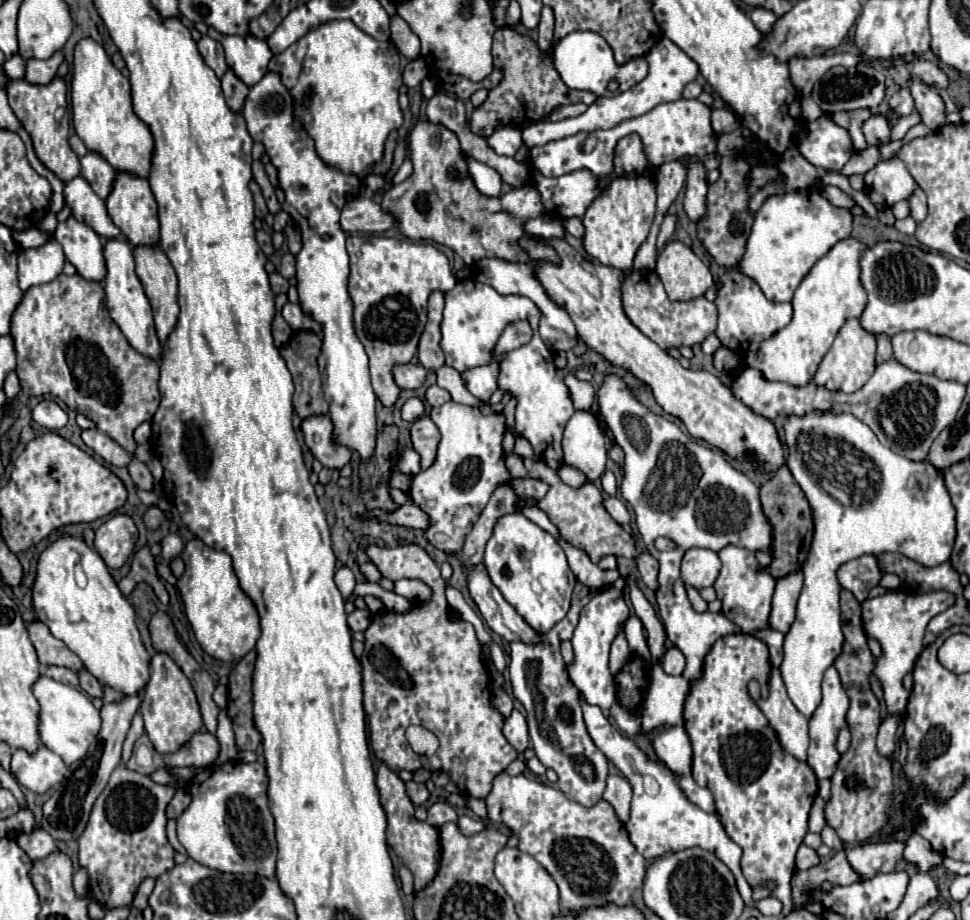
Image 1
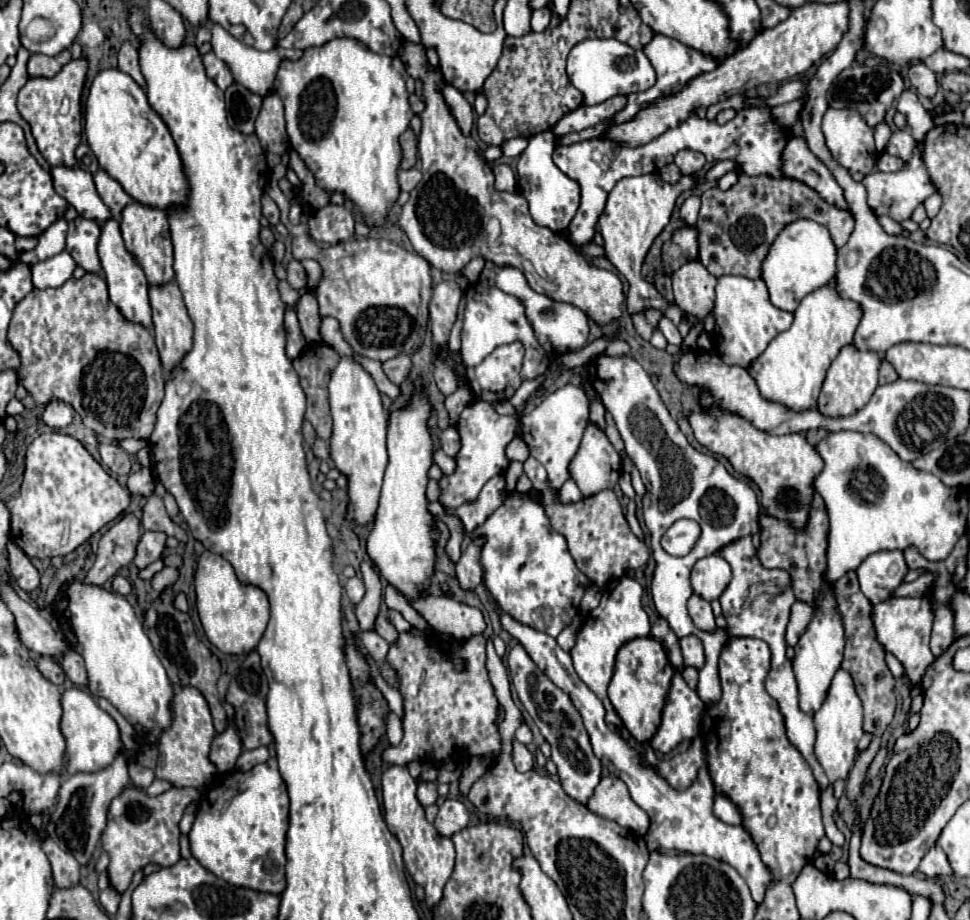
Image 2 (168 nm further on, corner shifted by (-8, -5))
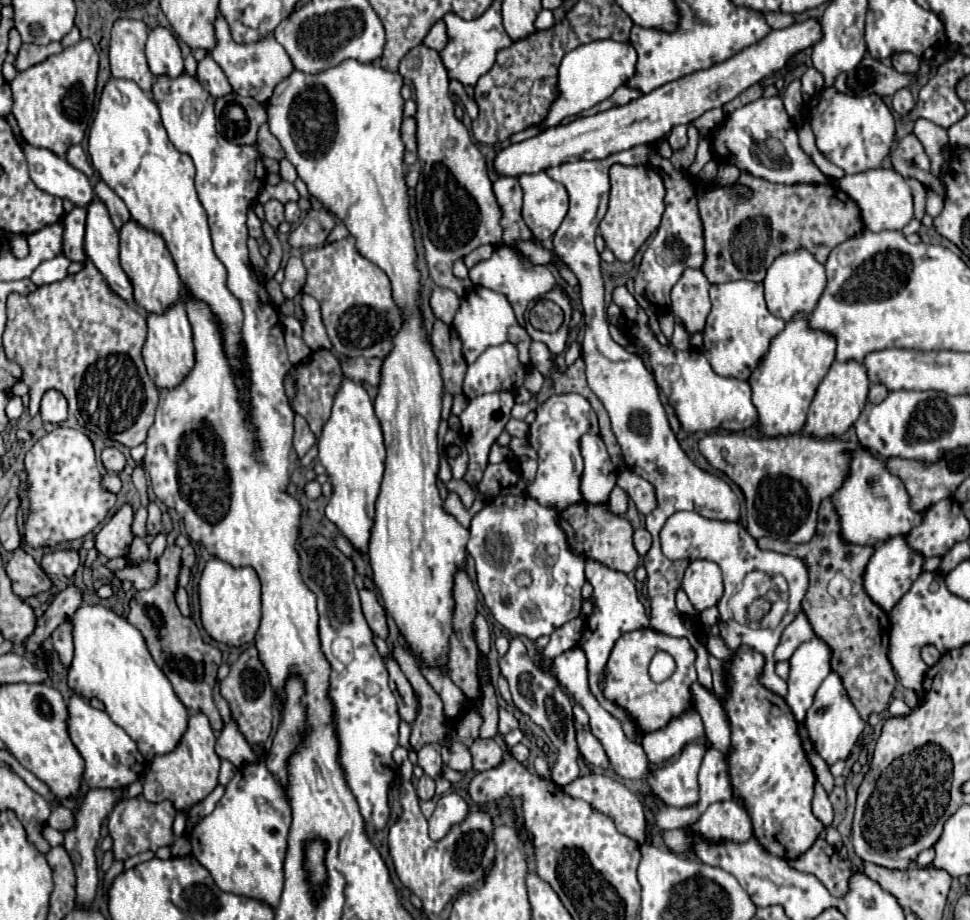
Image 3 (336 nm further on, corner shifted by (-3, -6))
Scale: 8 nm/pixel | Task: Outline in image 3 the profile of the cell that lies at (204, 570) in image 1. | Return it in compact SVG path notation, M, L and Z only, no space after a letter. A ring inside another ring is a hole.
M210 559L204 565L198 583L198 597L202 625L214 641L230 647L242 647L254 641L254 635L260 625L260 581L254 569L236 569L220 559Z

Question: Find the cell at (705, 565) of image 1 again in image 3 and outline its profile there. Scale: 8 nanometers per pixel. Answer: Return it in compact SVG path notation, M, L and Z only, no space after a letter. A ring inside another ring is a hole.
M692 561L684 573L682 589L698 611L716 605L724 591L720 567L714 561Z

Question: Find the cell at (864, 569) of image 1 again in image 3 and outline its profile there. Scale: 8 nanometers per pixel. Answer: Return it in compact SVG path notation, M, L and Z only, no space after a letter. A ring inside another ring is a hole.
M894 537L876 545L864 571L864 589L868 597L884 611L890 611L902 599L902 595L910 589L912 581L922 573L922 563L924 563L924 557L920 557L908 547L906 537Z

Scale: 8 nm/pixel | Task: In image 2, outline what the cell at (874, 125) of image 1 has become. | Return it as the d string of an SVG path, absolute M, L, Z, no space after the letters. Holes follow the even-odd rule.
M897 130L891 140L889 140L889 146L887 146L887 152L891 156L899 156L903 160L909 160L913 156L913 150L915 150L915 138L911 136L909 130Z

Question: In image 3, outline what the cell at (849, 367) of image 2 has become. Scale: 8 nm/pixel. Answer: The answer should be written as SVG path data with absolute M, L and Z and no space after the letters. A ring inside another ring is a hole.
M834 361L814 395L804 429L814 437L846 433L848 427L858 419L858 415L868 399L868 387L870 387L870 381L866 375L866 367L860 361L848 361L848 363Z

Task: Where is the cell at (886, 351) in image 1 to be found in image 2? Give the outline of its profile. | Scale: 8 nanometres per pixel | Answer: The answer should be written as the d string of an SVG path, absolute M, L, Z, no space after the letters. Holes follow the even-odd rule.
M883 362L881 368L879 368L879 384L889 384L889 382L895 382L897 378L899 378L899 376L897 376L897 372L893 370L893 366L887 364L887 362Z

